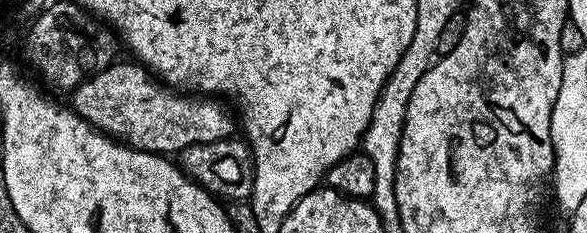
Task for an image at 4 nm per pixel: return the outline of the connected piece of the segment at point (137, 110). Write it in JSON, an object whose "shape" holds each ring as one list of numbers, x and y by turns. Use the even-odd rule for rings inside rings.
{"shape":[[117,61,102,73,85,79,77,85,75,91,71,92,70,99,72,99,70,100,72,110,91,127,136,151,150,151,153,155,172,157,195,143,227,139,233,134,233,112,231,115,223,107,225,104,219,98,205,97,195,93,181,93,175,89,169,89,163,82,157,81,147,67,135,61,129,61,129,63]]}

